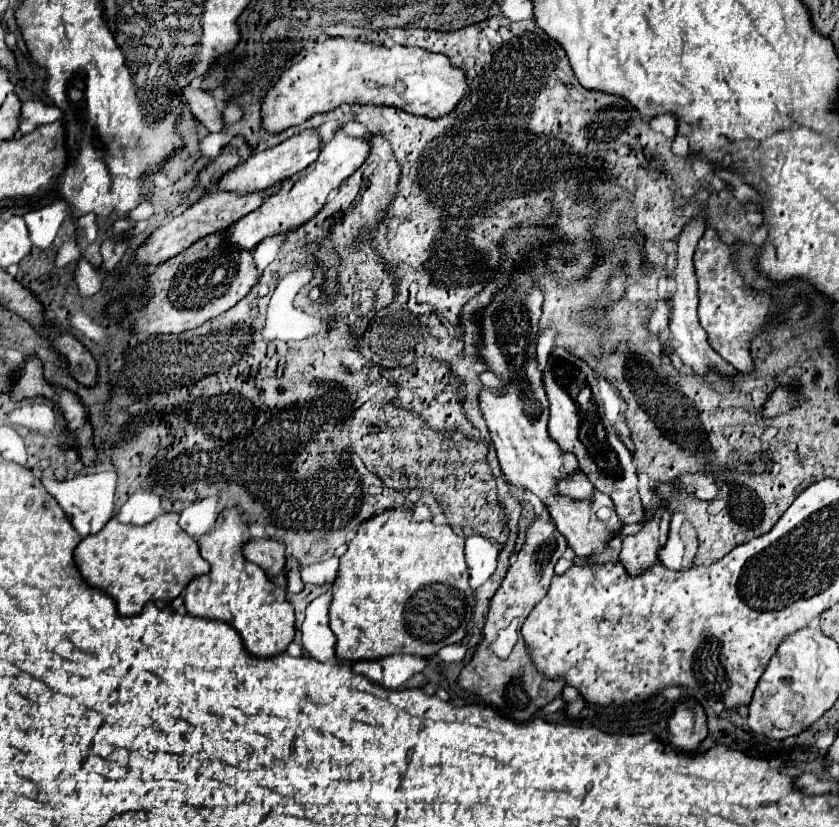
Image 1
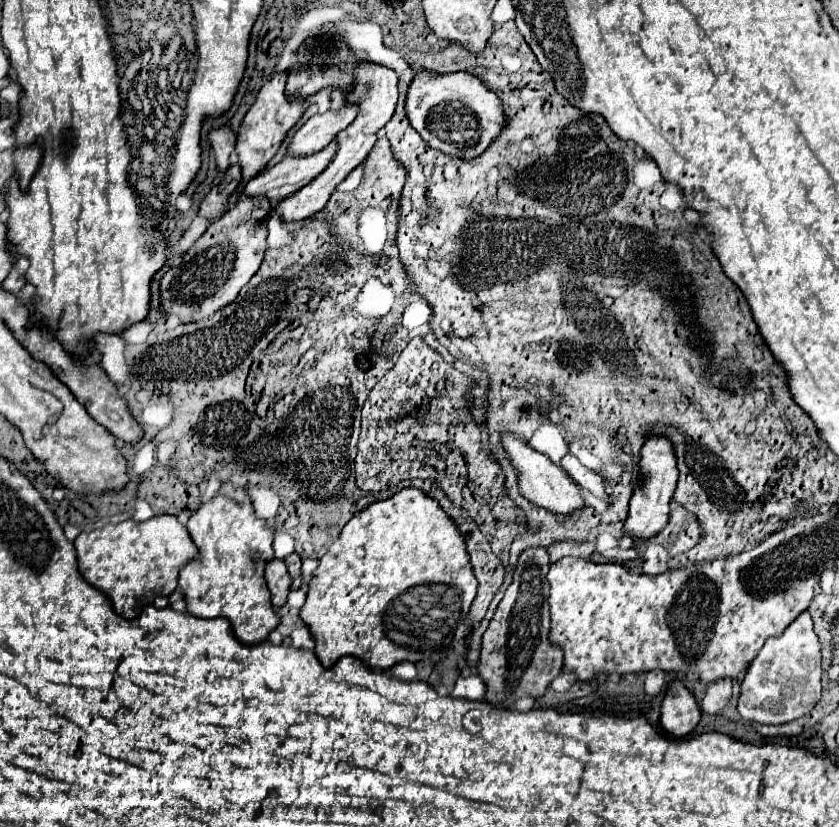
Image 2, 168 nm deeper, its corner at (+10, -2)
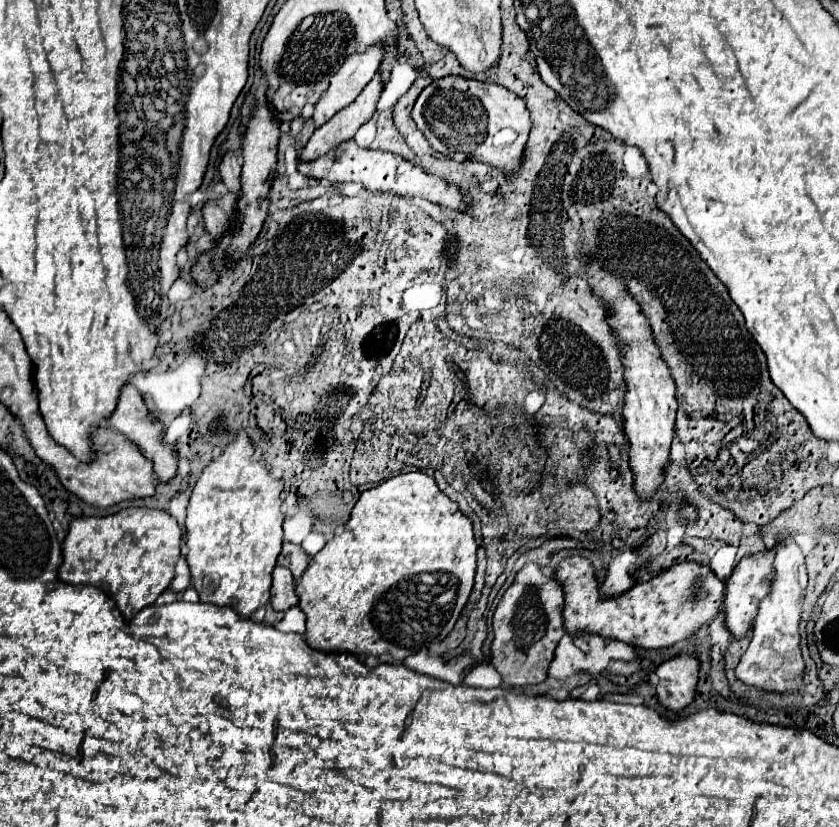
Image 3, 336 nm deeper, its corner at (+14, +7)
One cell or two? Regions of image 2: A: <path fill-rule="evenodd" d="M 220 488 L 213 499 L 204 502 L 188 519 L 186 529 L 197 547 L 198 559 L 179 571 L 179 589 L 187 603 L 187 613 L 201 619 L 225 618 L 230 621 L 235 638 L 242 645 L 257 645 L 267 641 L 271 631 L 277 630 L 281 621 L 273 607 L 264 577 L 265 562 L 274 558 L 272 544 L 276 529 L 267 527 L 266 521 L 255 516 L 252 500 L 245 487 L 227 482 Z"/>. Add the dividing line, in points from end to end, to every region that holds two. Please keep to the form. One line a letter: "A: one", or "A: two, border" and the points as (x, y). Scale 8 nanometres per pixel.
A: one

